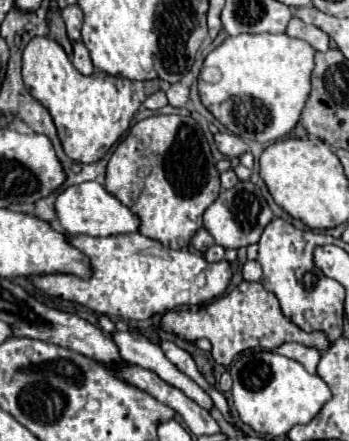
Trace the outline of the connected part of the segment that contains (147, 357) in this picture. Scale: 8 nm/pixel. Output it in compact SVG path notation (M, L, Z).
M114 331L112 341L116 343L118 353L124 361L158 373L160 379L164 379L166 383L170 383L170 385L178 387L180 391L184 391L200 407L204 407L204 409L212 407L212 401L210 401L208 393L204 389L200 389L188 375L178 371L178 367L166 359L162 349L158 345L154 345L152 341L148 341L142 333Z

